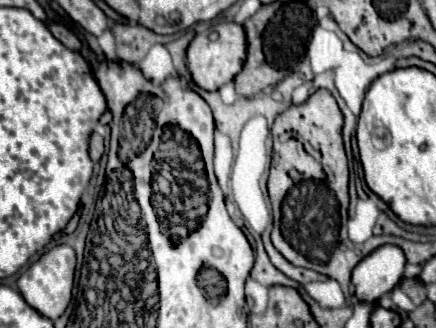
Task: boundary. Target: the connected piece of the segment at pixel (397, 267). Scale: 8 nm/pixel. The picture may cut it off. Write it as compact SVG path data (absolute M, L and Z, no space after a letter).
M386 244L368 254L352 272L354 296L360 302L376 304L400 282L406 258L398 246Z

